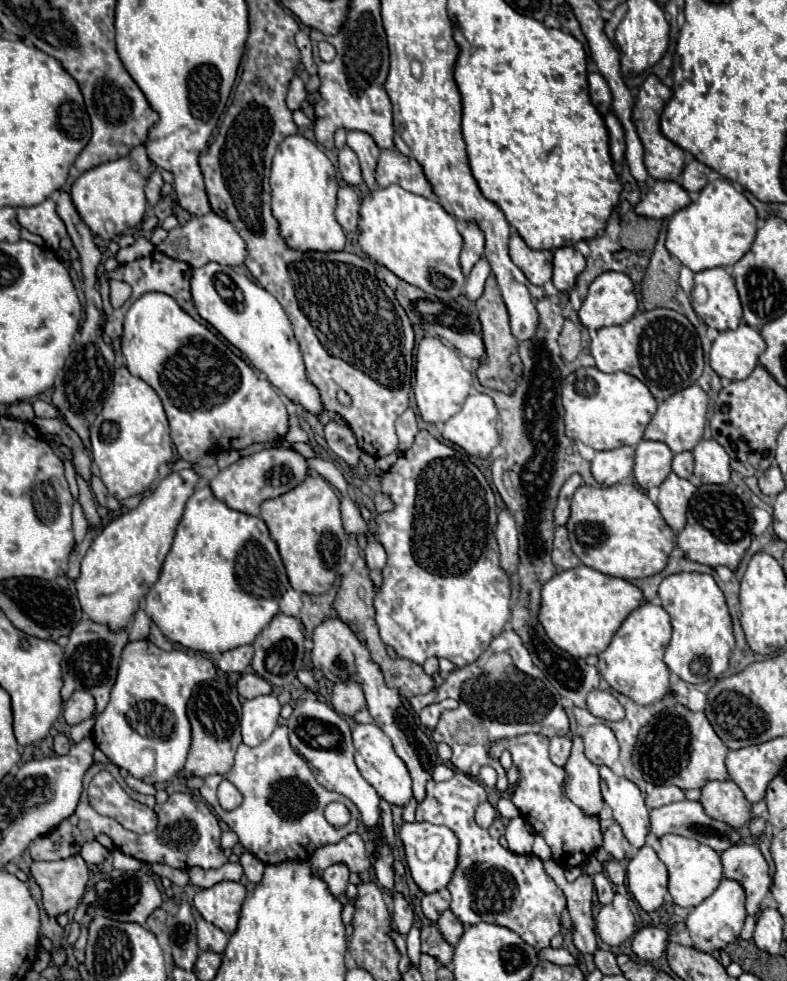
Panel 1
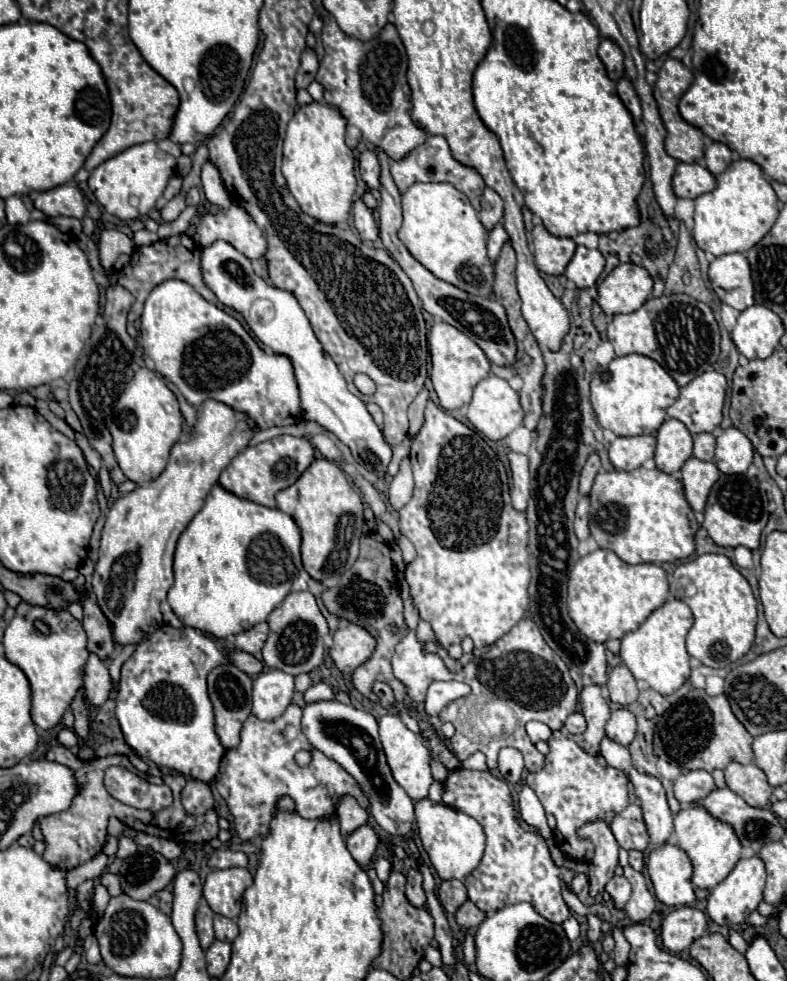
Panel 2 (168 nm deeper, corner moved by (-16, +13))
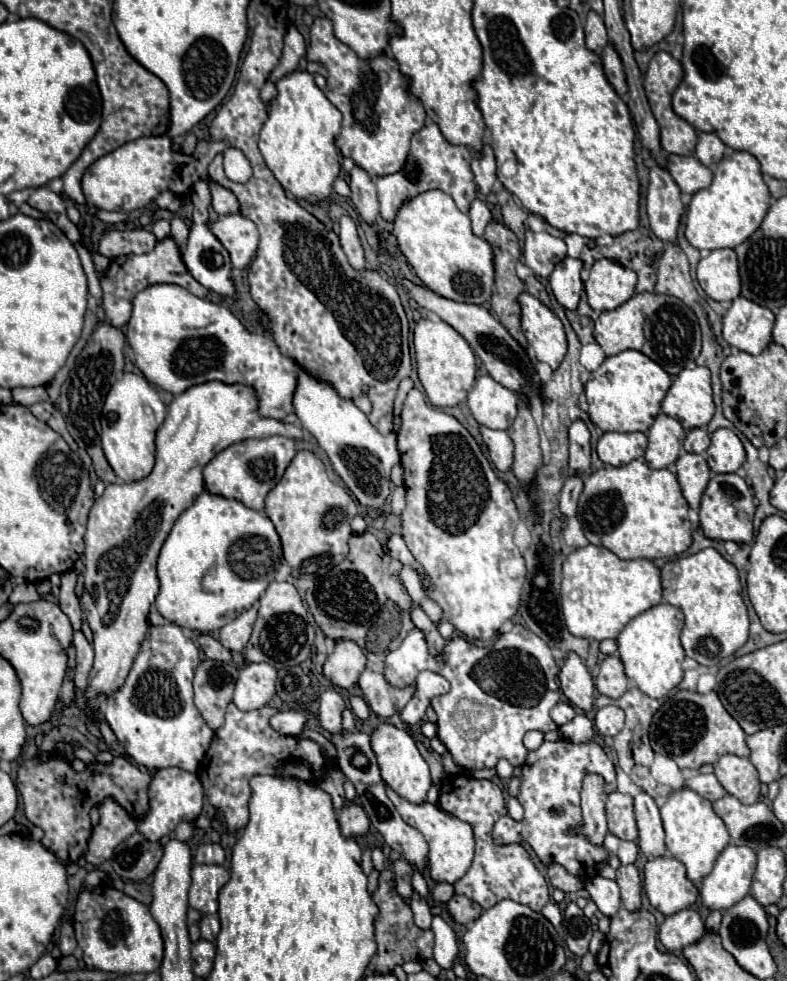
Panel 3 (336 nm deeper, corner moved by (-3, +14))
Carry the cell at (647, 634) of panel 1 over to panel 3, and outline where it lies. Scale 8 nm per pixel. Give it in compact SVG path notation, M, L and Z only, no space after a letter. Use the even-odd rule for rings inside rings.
M661 602L645 610L623 628L623 632L617 638L619 646L617 652L625 666L625 676L629 678L627 690L635 686L651 698L661 698L681 682L683 678L681 662L685 658L685 652L679 642L681 630L683 630L683 612L679 612L679 608L667 602Z

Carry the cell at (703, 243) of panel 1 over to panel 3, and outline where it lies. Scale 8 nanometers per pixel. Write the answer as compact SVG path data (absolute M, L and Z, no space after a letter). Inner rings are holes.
M729 152L713 170L709 188L691 196L685 220L685 238L697 250L735 248L747 240L763 222L771 194L761 178L759 162L749 152Z

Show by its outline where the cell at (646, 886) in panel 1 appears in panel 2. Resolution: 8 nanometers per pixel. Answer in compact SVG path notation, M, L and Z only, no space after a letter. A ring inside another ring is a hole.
M676 845L656 847L648 855L648 875L656 897L668 907L692 905L696 899L692 885L692 861Z

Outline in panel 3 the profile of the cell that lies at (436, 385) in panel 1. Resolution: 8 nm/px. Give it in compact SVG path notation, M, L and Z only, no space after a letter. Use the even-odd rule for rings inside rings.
M421 318L413 334L417 374L429 402L437 408L457 406L459 402L463 402L477 374L477 360L469 344L447 322L437 318Z

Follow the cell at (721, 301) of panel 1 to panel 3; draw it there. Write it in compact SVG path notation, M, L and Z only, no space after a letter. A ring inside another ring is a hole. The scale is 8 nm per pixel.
M731 248L711 250L697 264L697 280L705 294L717 302L733 302L739 296L737 256Z

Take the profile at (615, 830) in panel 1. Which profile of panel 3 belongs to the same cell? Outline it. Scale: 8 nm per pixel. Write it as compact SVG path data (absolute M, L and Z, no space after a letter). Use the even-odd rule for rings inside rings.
M621 792L609 794L605 810L607 810L607 826L611 834L615 834L621 840L637 838L637 826L633 818L633 798L629 794L621 794Z

